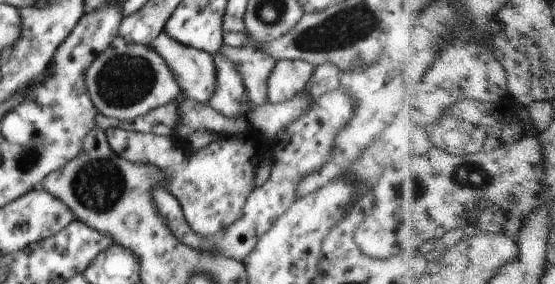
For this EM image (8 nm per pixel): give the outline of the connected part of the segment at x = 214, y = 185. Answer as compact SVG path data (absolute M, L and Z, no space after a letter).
M108 128L105 134L111 150L119 158L153 164L165 174L167 189L181 204L184 219L195 234L217 234L241 218L242 208L255 187L255 174L260 160L258 145L250 144L244 135L224 136L220 141L213 141L195 151L191 158L185 158L186 150L179 148L177 141L171 137L122 128Z

